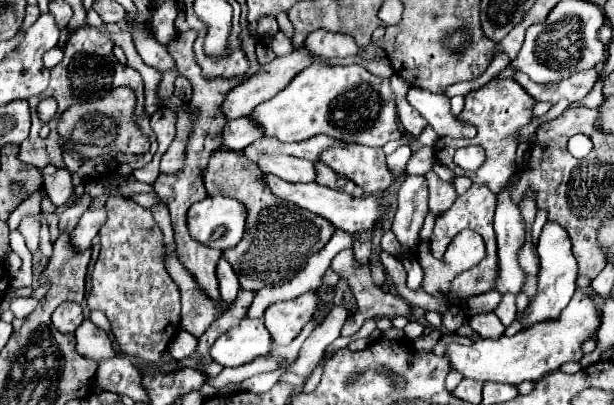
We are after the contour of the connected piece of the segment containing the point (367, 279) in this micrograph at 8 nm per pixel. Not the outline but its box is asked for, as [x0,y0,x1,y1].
[330,250,412,324]

